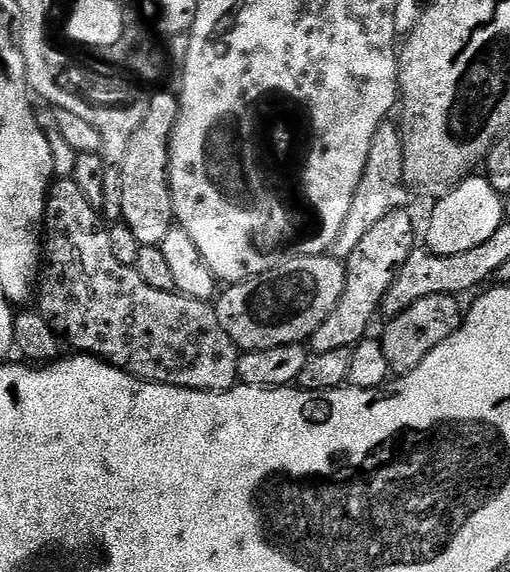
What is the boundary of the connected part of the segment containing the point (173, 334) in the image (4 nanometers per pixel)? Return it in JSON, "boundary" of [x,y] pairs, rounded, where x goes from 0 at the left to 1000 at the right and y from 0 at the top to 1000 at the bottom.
{"boundary":[[[131,313],[131,316],[110,315],[102,322],[88,374],[92,407],[88,400],[88,420],[80,428],[80,469],[73,486],[73,526],[76,519],[73,545],[92,563],[100,580],[129,601],[133,596],[147,608],[141,612],[149,619],[176,621],[194,626],[198,631],[210,631],[216,638],[225,638],[231,645],[241,645],[255,652],[259,659],[271,659],[275,666],[310,666],[316,673],[345,673],[349,680],[384,680],[396,687],[443,687],[445,682],[461,678],[469,666],[465,635],[469,633],[473,612],[461,605],[457,593],[449,593],[449,586],[441,586],[420,538],[408,528],[371,523],[355,512],[306,509],[302,502],[292,502],[292,495],[284,495],[276,488],[276,481],[269,481],[265,469],[229,460],[229,453],[222,453],[222,432],[214,432],[210,400],[204,395],[194,395],[194,379],[196,374],[178,360],[175,348],[167,348],[167,341],[159,341],[159,327],[151,327],[145,313]]]}

